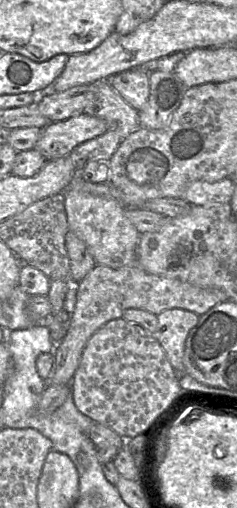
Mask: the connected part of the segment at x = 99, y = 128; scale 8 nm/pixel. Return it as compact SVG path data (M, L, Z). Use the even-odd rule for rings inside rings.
M82 113L46 126L34 149L47 161L68 156L83 142L101 136L108 131L106 122Z

